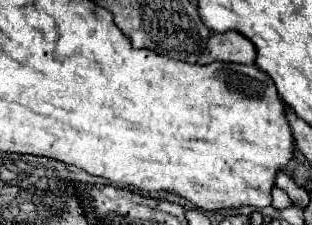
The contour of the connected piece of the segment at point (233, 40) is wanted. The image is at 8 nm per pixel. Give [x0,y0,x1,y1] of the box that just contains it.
[197,32,255,64]

